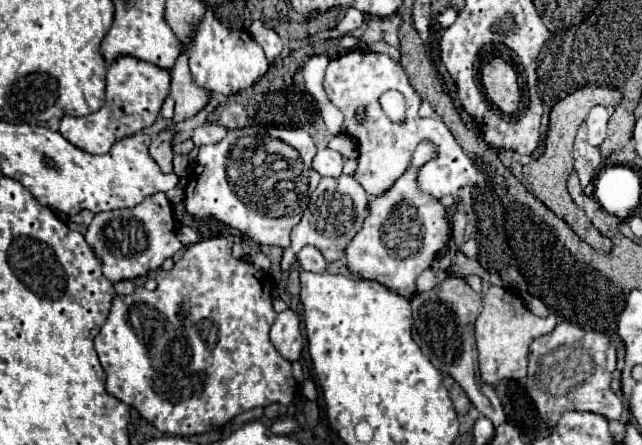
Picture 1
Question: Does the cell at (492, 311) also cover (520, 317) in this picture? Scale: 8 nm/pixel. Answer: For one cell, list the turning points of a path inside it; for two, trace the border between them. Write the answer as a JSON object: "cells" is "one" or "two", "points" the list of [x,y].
{"cells":"one","points":[[502,327]]}

